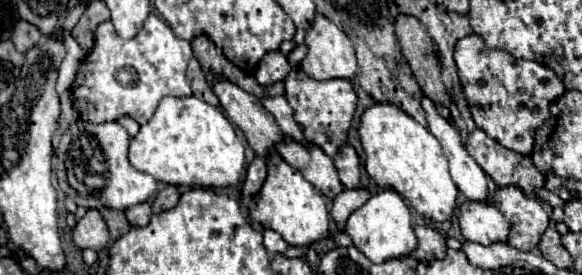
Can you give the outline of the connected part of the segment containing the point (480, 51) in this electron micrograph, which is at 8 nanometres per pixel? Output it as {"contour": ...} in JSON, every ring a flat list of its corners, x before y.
{"contour":[[467,35,457,41,455,63,477,127,503,147,529,155,533,149,533,129,543,125,549,117,549,105,565,91,557,73,537,61,517,59,507,51,489,49,479,35]]}

